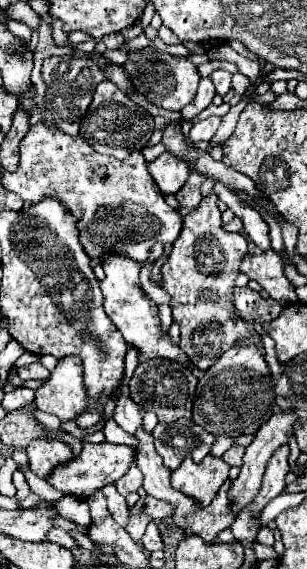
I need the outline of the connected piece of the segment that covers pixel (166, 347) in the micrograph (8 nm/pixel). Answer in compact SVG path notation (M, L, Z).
M107 253L101 265L105 271L105 279L101 281L101 291L105 297L105 313L115 323L115 327L123 333L125 341L139 351L139 363L145 363L153 357L161 357L161 359L169 359L179 365L185 365L187 369L195 369L189 357L177 345L171 343L171 337L165 331L161 331L157 305L151 301L151 297L147 297L147 293L139 283L141 265L119 253Z

